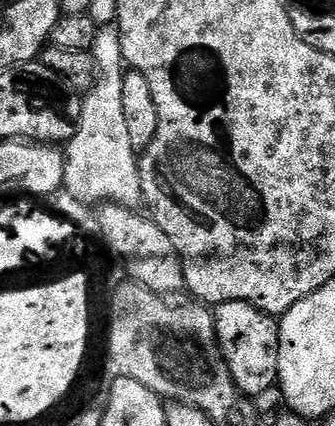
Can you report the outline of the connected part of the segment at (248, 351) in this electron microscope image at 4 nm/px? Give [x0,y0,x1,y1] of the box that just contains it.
[214,302,279,400]

